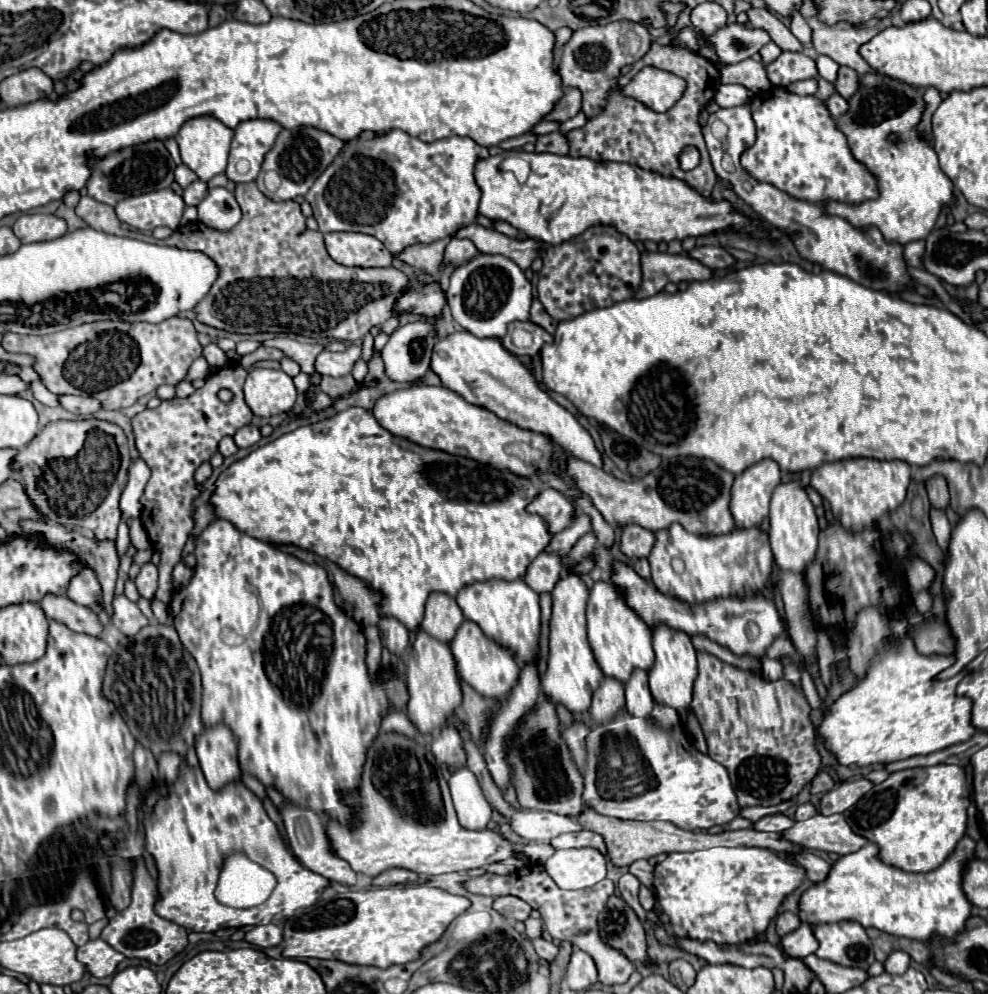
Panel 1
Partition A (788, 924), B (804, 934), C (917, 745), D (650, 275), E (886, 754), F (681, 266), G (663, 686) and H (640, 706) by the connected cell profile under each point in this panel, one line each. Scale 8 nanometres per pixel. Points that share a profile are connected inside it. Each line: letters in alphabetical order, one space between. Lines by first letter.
A
B
C E
D F
G
H

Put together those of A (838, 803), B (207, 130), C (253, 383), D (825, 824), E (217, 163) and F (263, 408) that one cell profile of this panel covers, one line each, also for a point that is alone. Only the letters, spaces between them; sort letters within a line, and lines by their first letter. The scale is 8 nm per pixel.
A
B E
C F
D

